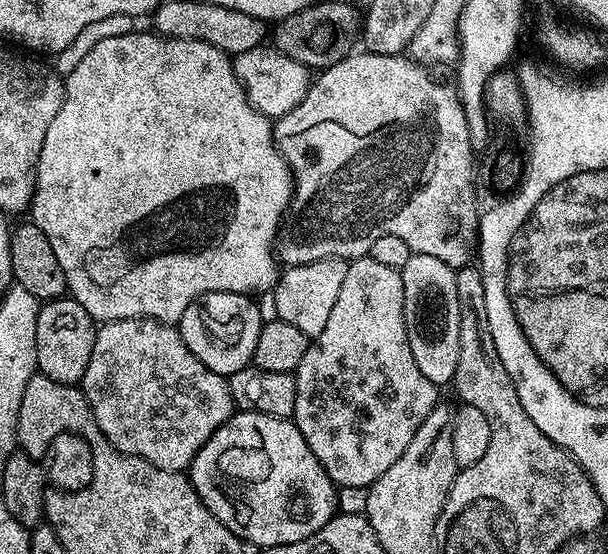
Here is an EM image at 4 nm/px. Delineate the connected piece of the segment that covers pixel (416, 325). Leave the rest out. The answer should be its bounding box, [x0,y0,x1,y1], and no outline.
[400,255,459,385]

